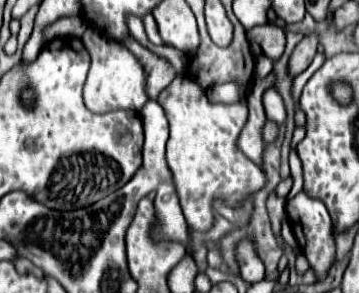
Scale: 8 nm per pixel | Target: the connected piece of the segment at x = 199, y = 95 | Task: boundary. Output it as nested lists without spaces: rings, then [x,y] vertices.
[[[177,76],[161,94],[159,104],[163,104],[167,120],[169,120],[169,140],[167,140],[167,162],[173,172],[175,188],[181,198],[181,208],[185,220],[195,230],[209,230],[213,224],[213,200],[221,198],[229,206],[237,206],[245,196],[257,192],[265,184],[265,176],[257,166],[237,148],[237,136],[247,122],[247,106],[245,104],[211,104],[203,88],[191,82],[187,76]]]

